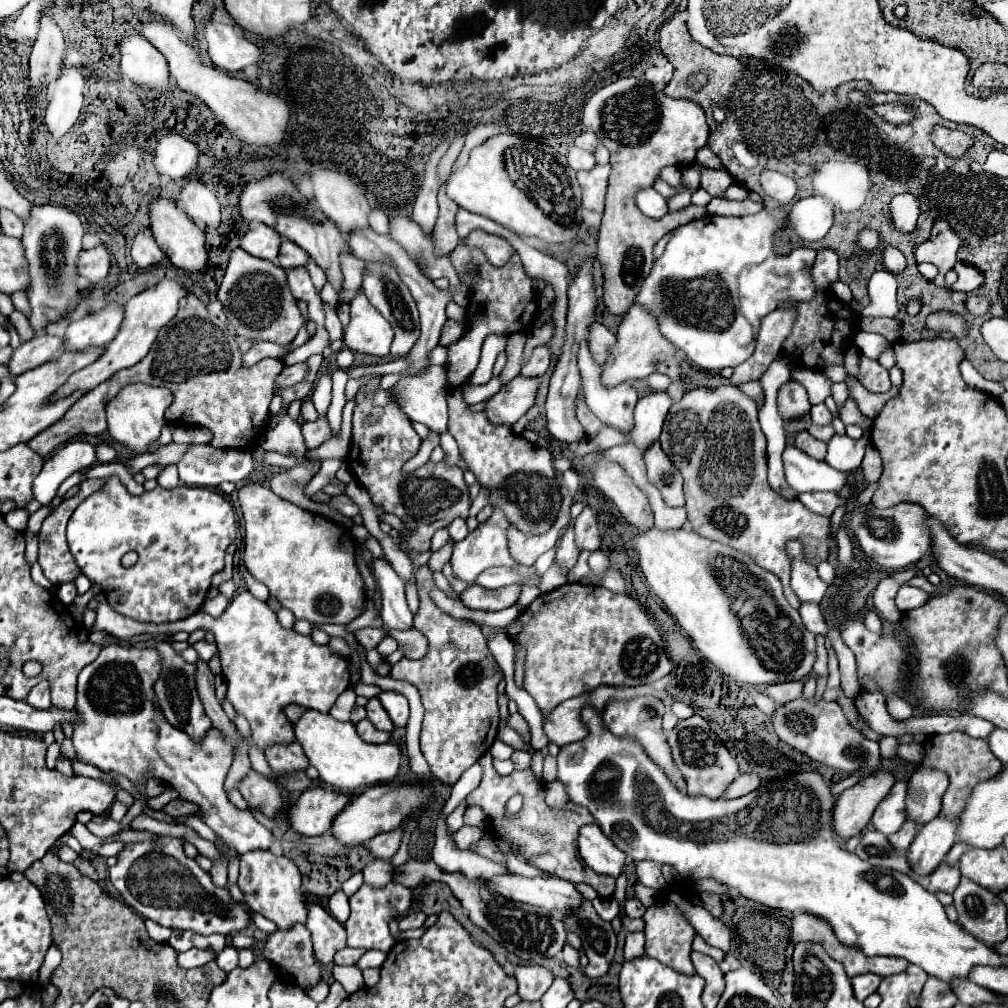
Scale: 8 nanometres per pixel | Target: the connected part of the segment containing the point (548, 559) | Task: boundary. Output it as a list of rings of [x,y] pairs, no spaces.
[[[558,543],[550,549],[550,551],[546,551],[544,555],[540,555],[538,557],[538,561],[536,561],[536,569],[540,571],[540,573],[544,573],[550,565],[552,565],[552,561],[554,561],[554,555],[556,555],[556,549],[558,549]]]

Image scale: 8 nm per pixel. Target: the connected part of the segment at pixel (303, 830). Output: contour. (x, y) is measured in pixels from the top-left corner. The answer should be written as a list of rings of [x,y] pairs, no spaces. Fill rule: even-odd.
[[[308,787],[288,809],[286,819],[290,827],[306,837],[322,835],[330,829],[332,819],[344,809],[348,797],[332,789]]]

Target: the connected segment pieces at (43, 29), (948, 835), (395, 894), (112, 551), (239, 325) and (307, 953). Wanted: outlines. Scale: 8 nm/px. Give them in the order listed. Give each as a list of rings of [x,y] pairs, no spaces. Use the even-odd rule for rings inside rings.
[[[44,15],[40,21],[40,35],[32,47],[30,55],[30,71],[28,79],[32,81],[34,91],[42,91],[60,75],[64,37],[60,27],[52,21],[52,17]]]
[[[938,817],[926,823],[908,847],[908,863],[916,875],[928,877],[956,843],[956,821]]]
[[[388,883],[382,889],[374,889],[370,885],[362,885],[352,897],[350,897],[350,907],[352,907],[352,915],[350,919],[344,923],[346,927],[346,935],[348,935],[348,947],[362,947],[362,949],[382,949],[382,951],[390,951],[394,945],[394,939],[390,935],[388,929],[388,921],[390,921],[390,913],[396,913],[398,917],[402,913],[408,911],[412,903],[412,889],[398,885],[398,883]]]
[[[116,475],[100,491],[82,501],[82,519],[68,521],[68,545],[82,573],[92,583],[104,585],[104,595],[114,611],[150,623],[178,621],[200,611],[210,589],[210,579],[224,569],[224,551],[234,539],[236,513],[218,491],[204,487],[162,489],[158,485],[154,491],[144,491],[140,497],[134,497]],[[128,551],[136,551],[138,561],[126,569],[120,559]]]
[[[234,249],[216,293],[218,301],[224,305],[228,317],[228,329],[238,337],[256,339],[256,341],[272,341],[278,345],[290,345],[304,325],[304,317],[298,309],[294,295],[286,283],[286,271],[272,261],[256,259],[244,249]]]
[[[294,925],[288,931],[276,931],[264,943],[262,953],[272,965],[276,965],[284,979],[302,989],[306,985],[316,985],[320,979],[320,967],[312,951],[310,933],[304,925]]]

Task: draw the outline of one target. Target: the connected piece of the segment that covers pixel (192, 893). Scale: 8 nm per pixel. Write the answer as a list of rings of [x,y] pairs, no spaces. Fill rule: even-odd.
[[[158,837],[156,843],[130,843],[118,855],[118,863],[110,867],[110,883],[124,903],[138,915],[164,927],[192,929],[202,935],[242,933],[254,911],[232,903],[232,895],[212,883],[212,877],[182,849],[182,839]]]

